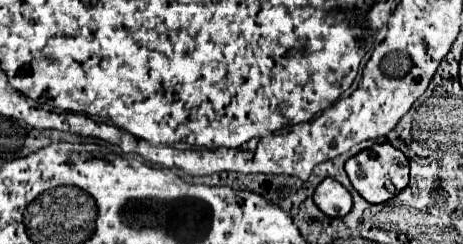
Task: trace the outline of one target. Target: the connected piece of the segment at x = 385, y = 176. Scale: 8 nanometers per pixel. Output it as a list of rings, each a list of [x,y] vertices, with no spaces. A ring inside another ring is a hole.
[[[375,143],[373,147],[353,155],[345,163],[345,171],[355,191],[369,203],[385,203],[409,183],[409,159],[389,143]]]

